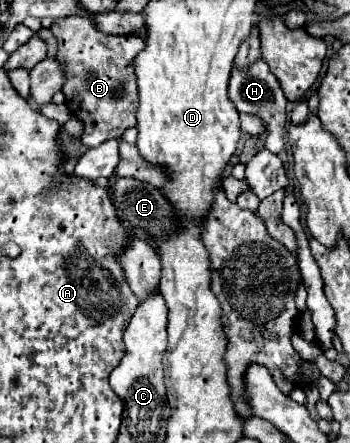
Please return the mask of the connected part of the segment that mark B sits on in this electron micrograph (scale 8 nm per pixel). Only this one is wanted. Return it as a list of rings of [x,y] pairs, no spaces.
[[[85,16],[55,20],[51,32],[59,44],[57,58],[61,58],[61,66],[65,66],[65,104],[71,114],[85,124],[81,142],[85,146],[97,146],[109,138],[121,138],[127,128],[135,126],[139,98],[131,60],[143,50],[145,40],[139,34],[101,34],[97,26],[93,26],[93,20]]]

